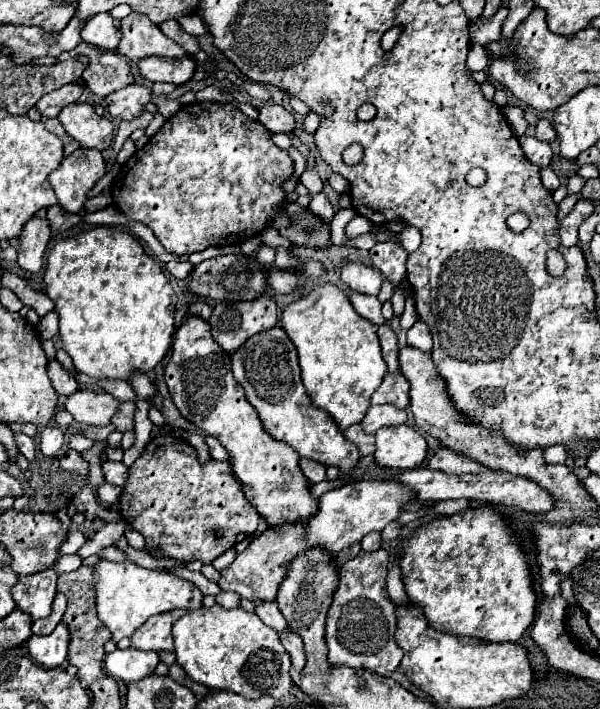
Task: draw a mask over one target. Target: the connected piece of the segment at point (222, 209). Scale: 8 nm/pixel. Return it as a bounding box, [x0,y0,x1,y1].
[111,103,293,255]

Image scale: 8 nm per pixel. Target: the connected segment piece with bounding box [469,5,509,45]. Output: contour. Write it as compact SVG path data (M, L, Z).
M501 5L499 11L491 17L491 19L475 19L469 25L469 33L471 33L471 43L481 43L487 45L489 43L489 35L493 35L493 39L501 33L501 25L507 17L507 7Z

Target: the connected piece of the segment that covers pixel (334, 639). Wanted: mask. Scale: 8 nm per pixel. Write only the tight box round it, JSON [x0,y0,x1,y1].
[325,549,403,675]

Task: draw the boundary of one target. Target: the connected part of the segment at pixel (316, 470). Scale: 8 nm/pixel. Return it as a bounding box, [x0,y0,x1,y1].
[299,459,327,485]

